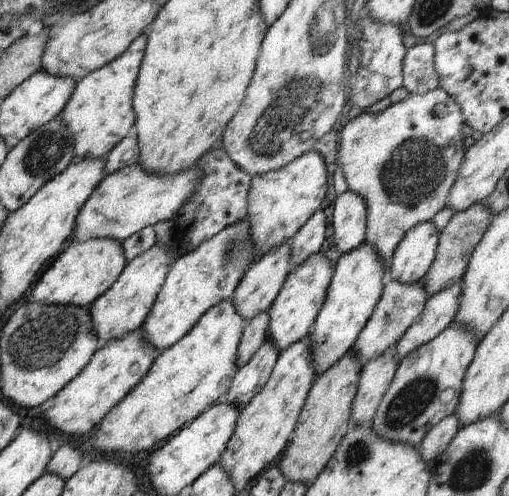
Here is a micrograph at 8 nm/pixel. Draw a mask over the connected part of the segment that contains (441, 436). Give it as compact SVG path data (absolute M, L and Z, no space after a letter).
M451 414L435 424L421 441L418 452L424 462L430 463L434 457L441 454L442 451L451 443L453 437L461 427L458 417Z

